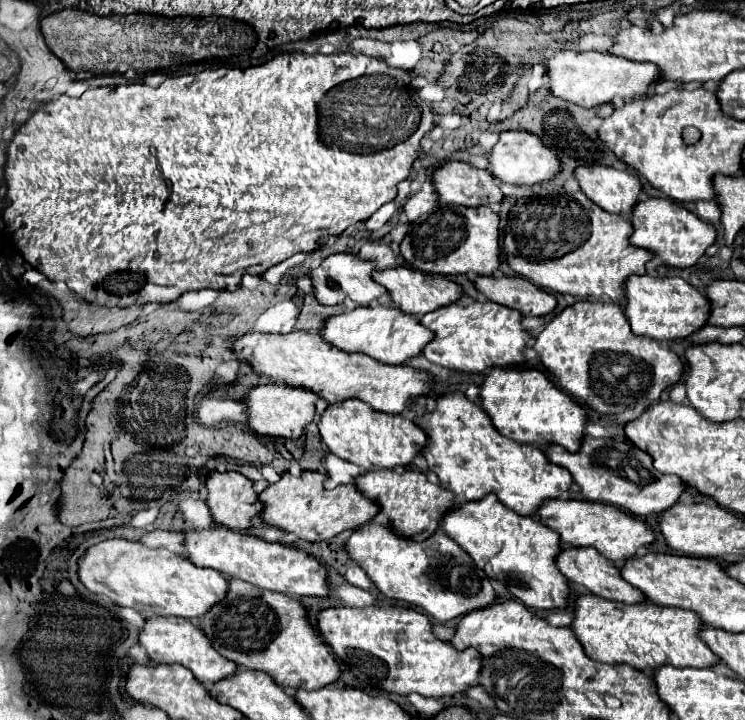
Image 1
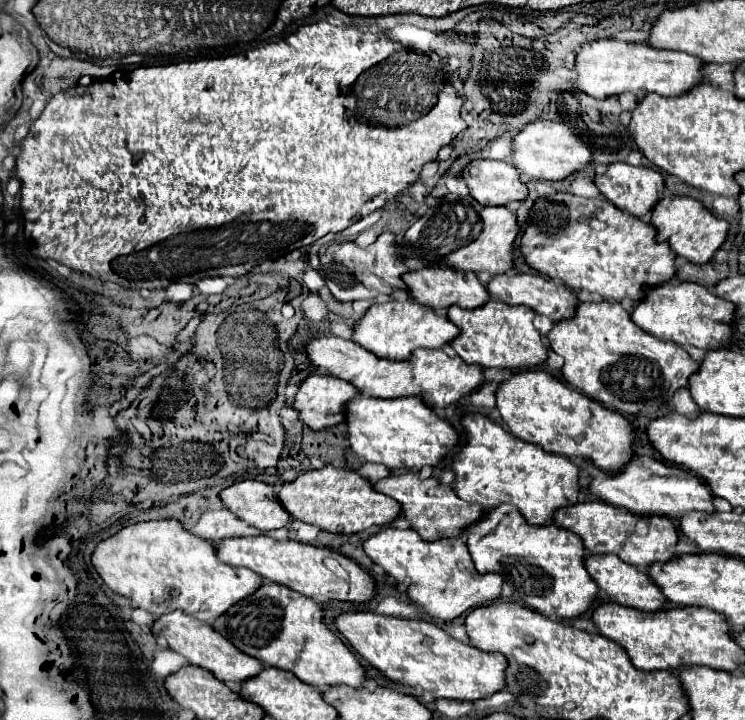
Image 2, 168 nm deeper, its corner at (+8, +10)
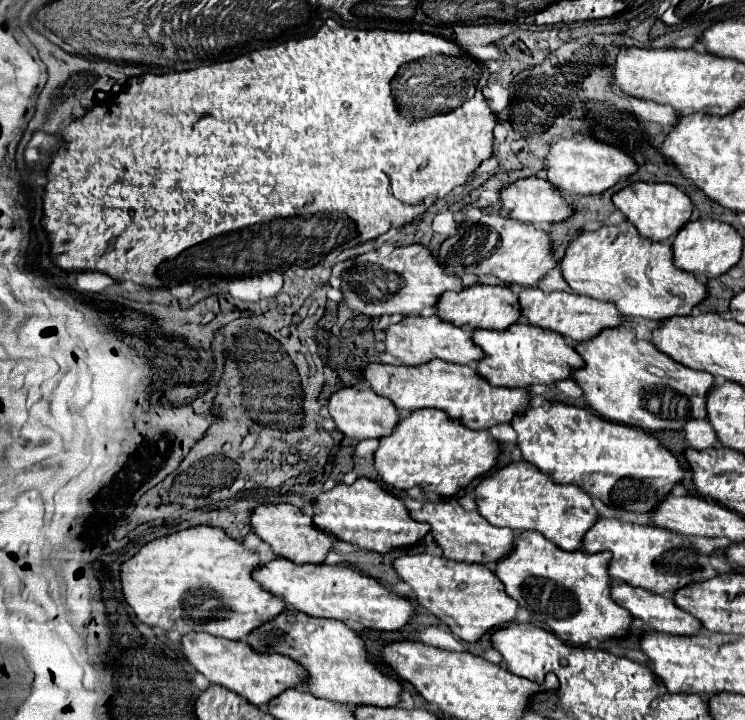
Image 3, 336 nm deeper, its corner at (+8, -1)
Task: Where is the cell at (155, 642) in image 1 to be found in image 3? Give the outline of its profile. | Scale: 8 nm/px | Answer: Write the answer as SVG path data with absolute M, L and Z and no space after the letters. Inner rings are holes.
M189 632L181 638L181 650L185 658L201 672L209 682L221 684L235 694L247 698L251 704L267 704L271 698L279 696L285 688L301 686L305 680L305 672L299 664L291 662L287 656L279 654L259 654L253 652L245 642L217 638L207 632Z

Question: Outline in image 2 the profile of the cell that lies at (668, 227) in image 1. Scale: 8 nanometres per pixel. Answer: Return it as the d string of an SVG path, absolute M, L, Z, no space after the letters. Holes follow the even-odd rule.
M663 197L653 213L651 221L657 227L657 239L667 243L679 257L689 259L691 263L707 263L713 259L715 251L725 243L729 233L729 223L725 219L717 219L703 203L691 197Z

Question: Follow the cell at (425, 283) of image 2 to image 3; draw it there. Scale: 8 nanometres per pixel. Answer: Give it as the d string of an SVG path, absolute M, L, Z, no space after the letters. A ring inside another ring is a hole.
M471 284L461 292L443 292L437 300L437 316L453 326L471 326L471 328L487 328L487 330L503 330L511 322L519 318L517 296L505 286L491 284Z

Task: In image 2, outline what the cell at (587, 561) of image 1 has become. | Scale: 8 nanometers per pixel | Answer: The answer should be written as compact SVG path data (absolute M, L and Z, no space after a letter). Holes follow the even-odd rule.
M591 555L591 557L587 557L585 565L587 565L587 571L593 577L593 581L599 585L599 589L607 597L615 599L617 603L639 609L639 611L651 611L651 613L663 611L669 607L667 597L663 597L663 593L659 593L659 587L653 585L651 577L647 577L645 571L627 565L619 557L615 557L615 555Z

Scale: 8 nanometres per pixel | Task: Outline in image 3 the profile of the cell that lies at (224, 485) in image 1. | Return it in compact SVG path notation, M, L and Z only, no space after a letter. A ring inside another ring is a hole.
M259 504L251 514L249 514L249 524L251 530L271 546L271 550L277 556L285 556L287 560L295 564L321 564L325 560L325 554L331 548L331 542L335 540L333 536L325 534L323 530L313 528L311 516L303 514L297 506L291 504Z

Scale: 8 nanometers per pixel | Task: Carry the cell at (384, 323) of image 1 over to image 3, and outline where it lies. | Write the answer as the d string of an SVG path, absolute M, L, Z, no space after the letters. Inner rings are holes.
M407 316L397 324L389 324L385 328L383 344L387 354L395 356L401 364L407 366L423 364L423 360L433 360L433 358L441 358L453 364L475 364L477 360L483 358L483 352L479 346L473 344L469 330L463 332L461 328L443 322L439 316L429 316L429 318Z

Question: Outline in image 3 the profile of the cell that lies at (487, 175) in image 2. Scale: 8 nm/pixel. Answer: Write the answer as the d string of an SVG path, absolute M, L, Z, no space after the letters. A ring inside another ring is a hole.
M521 178L507 184L499 190L499 204L511 220L531 222L535 226L565 220L573 212L559 190L541 178Z

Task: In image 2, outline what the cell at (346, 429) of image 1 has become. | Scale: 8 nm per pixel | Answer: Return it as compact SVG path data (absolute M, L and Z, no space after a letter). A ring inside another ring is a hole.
M359 395L347 403L347 439L351 451L365 461L387 465L389 469L419 471L423 465L439 465L461 441L461 433L453 423L435 415L433 409L423 405L421 397L375 399Z

